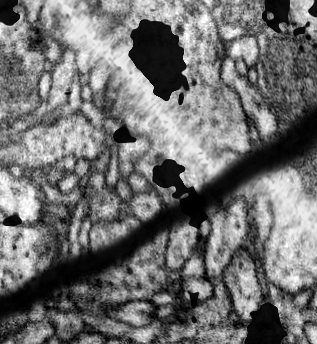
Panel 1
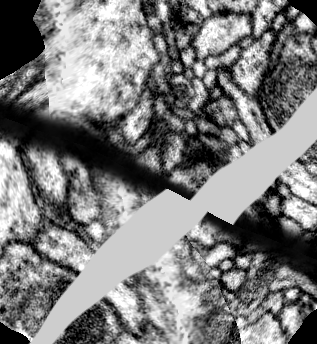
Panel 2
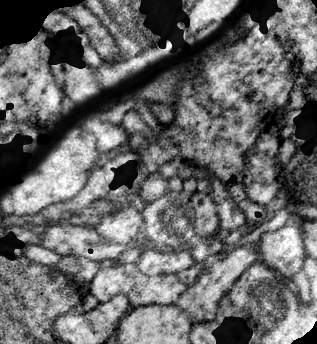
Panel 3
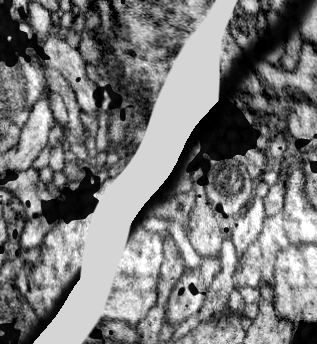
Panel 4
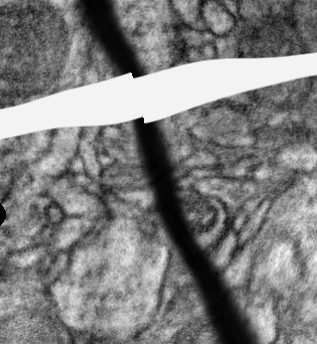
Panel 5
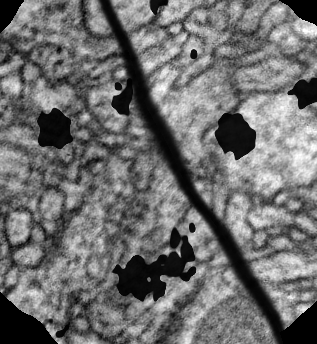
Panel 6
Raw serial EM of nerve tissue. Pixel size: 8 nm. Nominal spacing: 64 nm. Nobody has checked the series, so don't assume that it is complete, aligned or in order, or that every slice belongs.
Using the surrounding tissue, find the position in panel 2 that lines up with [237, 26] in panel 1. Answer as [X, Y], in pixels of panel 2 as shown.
[252, 274]

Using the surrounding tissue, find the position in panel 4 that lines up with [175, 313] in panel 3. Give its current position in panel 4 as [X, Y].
[296, 244]

